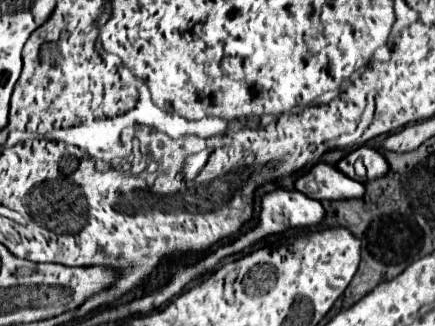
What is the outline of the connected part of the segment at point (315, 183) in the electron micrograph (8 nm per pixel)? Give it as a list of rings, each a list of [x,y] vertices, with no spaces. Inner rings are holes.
[[[320,161],[316,163],[310,171],[306,171],[302,177],[296,179],[294,187],[316,199],[316,201],[324,201],[324,199],[360,199],[360,195],[364,195],[364,185],[348,179],[342,171],[338,171],[336,167]]]

